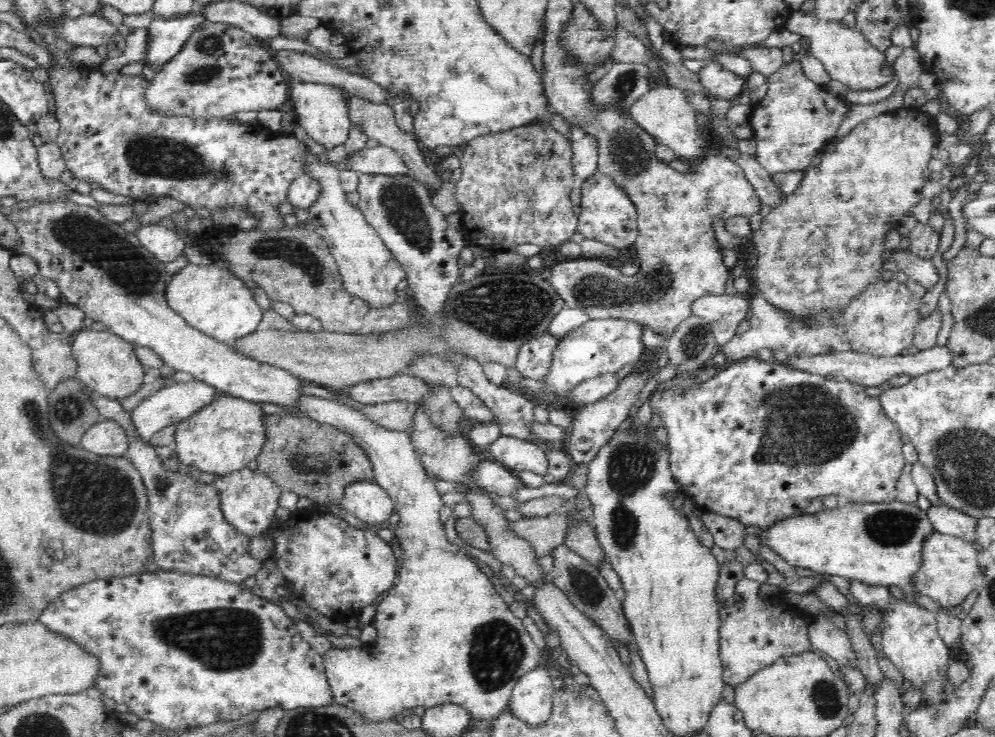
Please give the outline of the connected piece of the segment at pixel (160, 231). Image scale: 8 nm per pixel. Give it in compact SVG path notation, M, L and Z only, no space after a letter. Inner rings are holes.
M152 223L139 227L136 233L140 244L160 262L169 263L184 253L185 242L180 240L170 226L163 227Z

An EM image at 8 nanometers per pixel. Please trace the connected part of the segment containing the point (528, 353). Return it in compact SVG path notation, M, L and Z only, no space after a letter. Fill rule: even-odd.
M546 332L524 345L517 356L517 370L526 378L543 381L553 361L553 350L560 341L561 337Z

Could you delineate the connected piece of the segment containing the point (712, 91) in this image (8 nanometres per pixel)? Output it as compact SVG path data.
M707 62L706 66L697 75L708 90L707 97L709 99L713 96L730 101L744 91L742 85L745 83L745 77L723 69L714 62Z

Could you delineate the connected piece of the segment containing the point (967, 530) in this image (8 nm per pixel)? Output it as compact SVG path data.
M945 504L932 505L927 510L927 515L937 532L956 536L968 542L975 541L978 518L964 514Z

